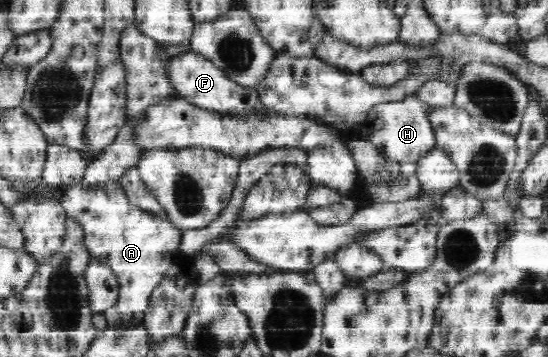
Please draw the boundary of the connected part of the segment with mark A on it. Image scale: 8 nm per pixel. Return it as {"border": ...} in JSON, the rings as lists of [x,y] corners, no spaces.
{"border":[[[79,178],[60,192],[60,201],[68,218],[75,219],[83,227],[85,245],[91,259],[107,265],[117,277],[118,301],[115,306],[103,312],[106,320],[110,324],[128,324],[130,326],[143,323],[144,310],[147,310],[149,306],[154,288],[163,280],[165,273],[173,264],[173,254],[179,252],[181,229],[178,229],[170,220],[159,219],[139,207],[134,207],[128,199],[120,178],[111,178],[111,180],[95,182],[95,184],[88,184],[84,182],[84,178]]]}

